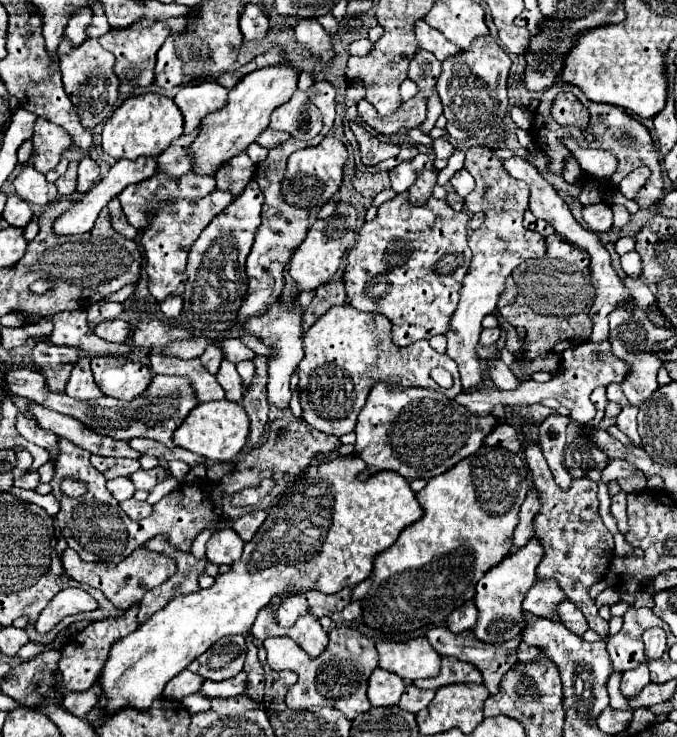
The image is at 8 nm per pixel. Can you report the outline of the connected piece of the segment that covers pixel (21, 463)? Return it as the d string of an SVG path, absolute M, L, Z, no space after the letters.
M24 447L14 449L14 453L16 453L16 465L18 465L18 469L28 471L28 469L30 469L30 465L32 465L32 455L30 455Z

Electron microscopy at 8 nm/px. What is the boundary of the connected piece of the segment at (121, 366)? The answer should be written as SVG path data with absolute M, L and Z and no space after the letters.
M92 357L92 373L104 395L116 399L134 399L138 397L152 381L152 371L128 357Z

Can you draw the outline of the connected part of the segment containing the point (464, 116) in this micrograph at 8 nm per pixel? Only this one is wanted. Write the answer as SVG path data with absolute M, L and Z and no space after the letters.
M492 35L476 37L468 51L460 51L442 63L436 91L444 105L444 115L448 119L446 131L450 137L486 137L502 125L504 115L508 113L506 87L510 65L508 53Z

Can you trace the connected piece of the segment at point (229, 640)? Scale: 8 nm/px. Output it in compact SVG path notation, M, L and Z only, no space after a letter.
M238 635L222 637L206 653L202 653L198 661L192 661L188 669L210 681L224 681L242 671L244 653L246 653L244 637Z

